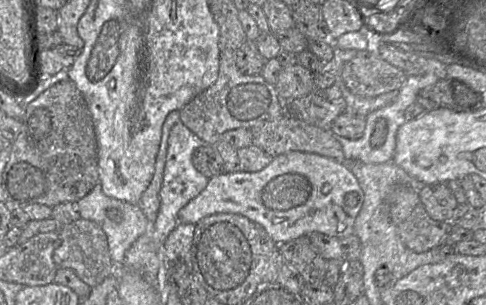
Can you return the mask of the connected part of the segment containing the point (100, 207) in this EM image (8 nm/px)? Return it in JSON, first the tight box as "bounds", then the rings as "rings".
{"bounds":[77,182,147,265],"rings":[[[99,182],[86,196],[81,198],[77,204],[81,219],[97,223],[104,231],[110,257],[115,265],[121,265],[125,253],[147,229],[147,219],[145,215],[135,204],[106,196],[102,192],[102,186]]]}

